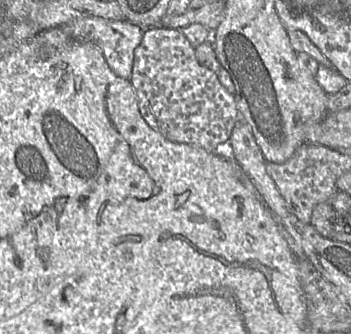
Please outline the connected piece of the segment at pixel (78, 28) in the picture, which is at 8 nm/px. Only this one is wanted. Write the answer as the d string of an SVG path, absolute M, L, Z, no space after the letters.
M81 17L58 26L73 41L94 43L102 52L112 71L119 77L129 80L132 74L134 51L141 43L144 29L128 20L109 20L101 17Z

